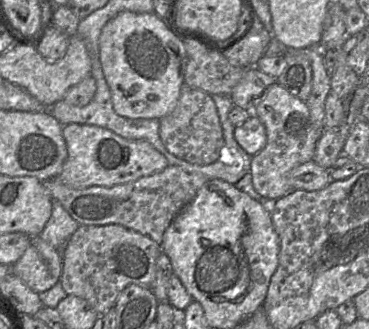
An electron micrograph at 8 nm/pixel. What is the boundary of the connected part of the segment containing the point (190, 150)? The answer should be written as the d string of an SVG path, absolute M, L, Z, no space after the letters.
M184 83L175 109L160 119L160 138L167 150L191 164L216 162L224 146L223 129L216 103L208 93Z

